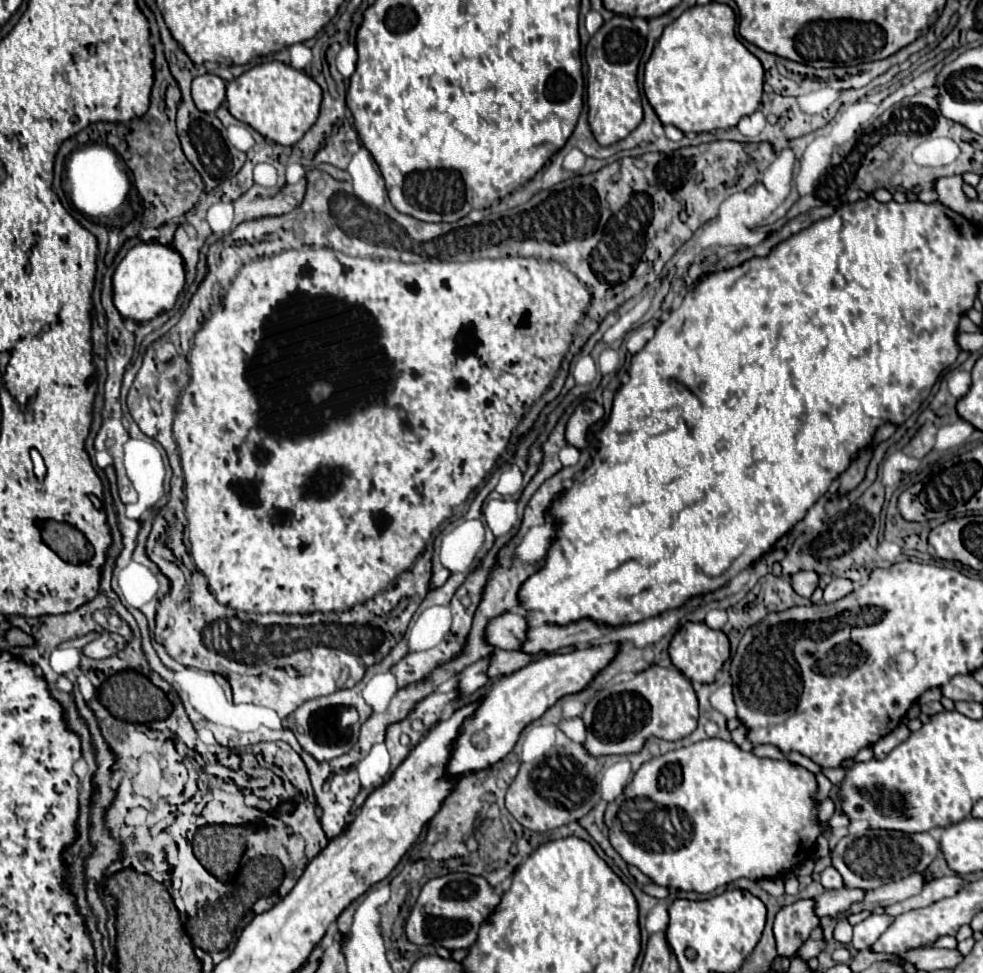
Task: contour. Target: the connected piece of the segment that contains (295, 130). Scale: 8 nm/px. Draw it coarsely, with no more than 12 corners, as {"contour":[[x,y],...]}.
{"contour":[[273,60],[227,84],[227,108],[291,146],[315,124],[323,90]]}

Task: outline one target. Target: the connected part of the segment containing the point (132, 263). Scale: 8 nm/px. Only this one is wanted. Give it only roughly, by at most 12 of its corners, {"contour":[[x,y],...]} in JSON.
{"contour":[[133,246],[113,274],[123,318],[175,306],[185,260],[171,246]]}

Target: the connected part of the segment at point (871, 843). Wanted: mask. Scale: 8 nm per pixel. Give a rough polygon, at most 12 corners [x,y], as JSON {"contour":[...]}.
{"contour":[[865,822],[831,852],[849,888],[923,872],[939,852],[929,832]]}

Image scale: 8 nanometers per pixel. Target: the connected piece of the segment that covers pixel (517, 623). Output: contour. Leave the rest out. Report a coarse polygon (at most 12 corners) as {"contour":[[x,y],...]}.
{"contour":[[521,606],[489,622],[489,644],[521,650],[529,620]]}

